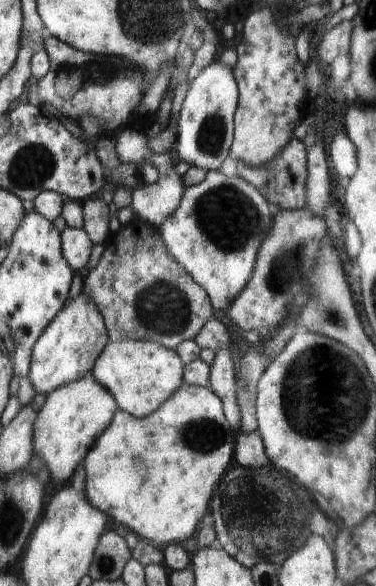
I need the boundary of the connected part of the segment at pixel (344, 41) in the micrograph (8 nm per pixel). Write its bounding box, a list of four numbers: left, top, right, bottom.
[317,20,353,64]

